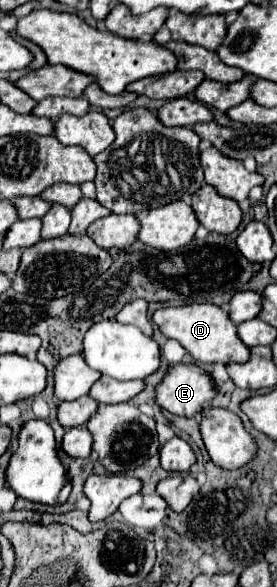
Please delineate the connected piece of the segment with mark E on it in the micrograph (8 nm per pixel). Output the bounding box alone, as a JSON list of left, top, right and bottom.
[155,364,215,416]

